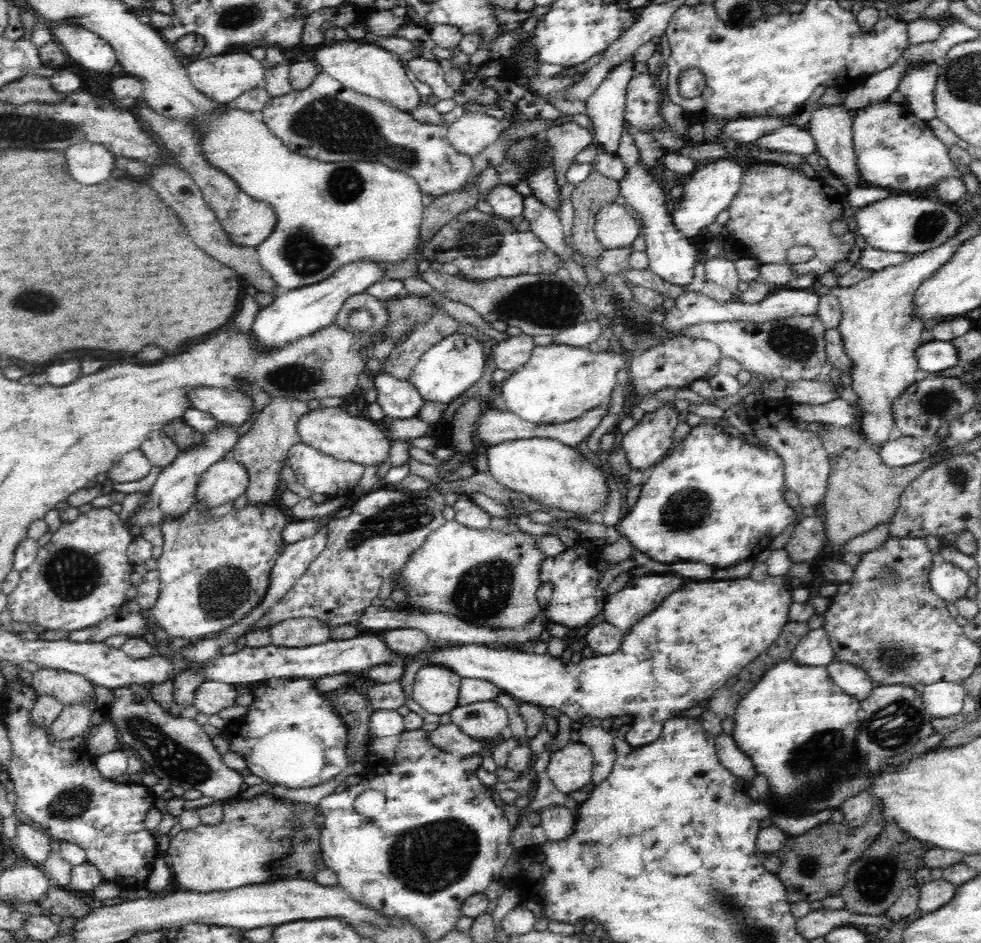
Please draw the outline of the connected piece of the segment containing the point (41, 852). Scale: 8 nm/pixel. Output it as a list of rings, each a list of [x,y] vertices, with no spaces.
[[[18,823],[12,841],[23,858],[40,866],[50,854],[50,839],[44,830],[35,830],[32,825]]]

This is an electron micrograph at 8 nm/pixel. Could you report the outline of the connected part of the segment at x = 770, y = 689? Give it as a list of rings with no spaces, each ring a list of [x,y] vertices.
[[[792,658],[786,661],[781,661],[779,664],[770,668],[766,674],[760,677],[760,680],[756,682],[756,686],[748,691],[738,703],[735,716],[733,717],[735,722],[735,727],[733,728],[732,738],[736,741],[738,748],[743,750],[754,763],[757,774],[761,773],[765,776],[769,786],[770,796],[776,798],[776,801],[784,804],[787,809],[787,813],[794,812],[792,806],[800,804],[800,802],[806,802],[808,796],[806,794],[810,790],[818,790],[822,786],[826,786],[830,780],[838,780],[834,774],[840,768],[840,764],[844,764],[844,760],[850,760],[852,754],[856,752],[856,732],[858,732],[858,708],[860,708],[860,700],[851,693],[844,692],[842,688],[836,686],[836,683],[831,679],[828,670],[823,665],[800,665],[799,662],[792,661]]]

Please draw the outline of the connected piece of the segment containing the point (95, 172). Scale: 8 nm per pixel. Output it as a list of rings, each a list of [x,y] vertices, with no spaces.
[[[88,140],[77,141],[64,150],[70,174],[80,184],[98,184],[100,180],[110,178],[114,168],[114,154],[103,144]]]

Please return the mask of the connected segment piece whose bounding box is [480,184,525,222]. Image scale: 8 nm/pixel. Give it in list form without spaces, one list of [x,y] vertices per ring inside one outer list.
[[[498,184],[480,198],[492,206],[496,215],[507,220],[516,222],[516,217],[523,214],[525,196],[512,187],[500,187]]]

